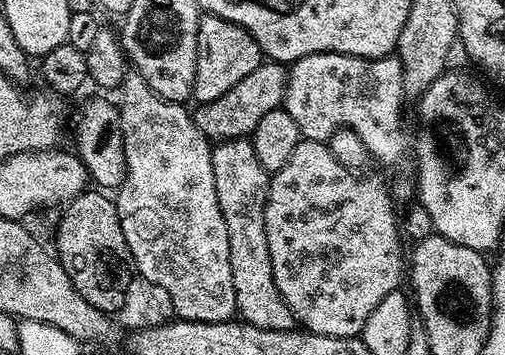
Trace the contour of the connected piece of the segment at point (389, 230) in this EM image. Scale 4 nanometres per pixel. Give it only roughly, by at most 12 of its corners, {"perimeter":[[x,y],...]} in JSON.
{"perimeter":[[302,139],[273,172],[272,277],[312,335],[361,336],[404,279],[387,184]]}

